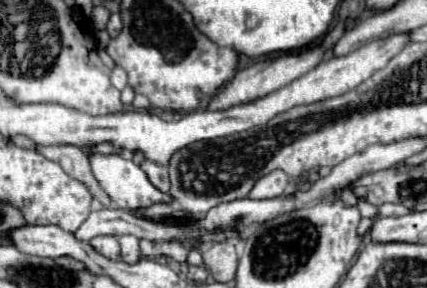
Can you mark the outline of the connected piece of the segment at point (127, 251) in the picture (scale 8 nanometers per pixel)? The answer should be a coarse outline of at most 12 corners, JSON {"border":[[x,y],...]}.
{"border":[[122,236],[122,260],[140,260],[136,236]]}

